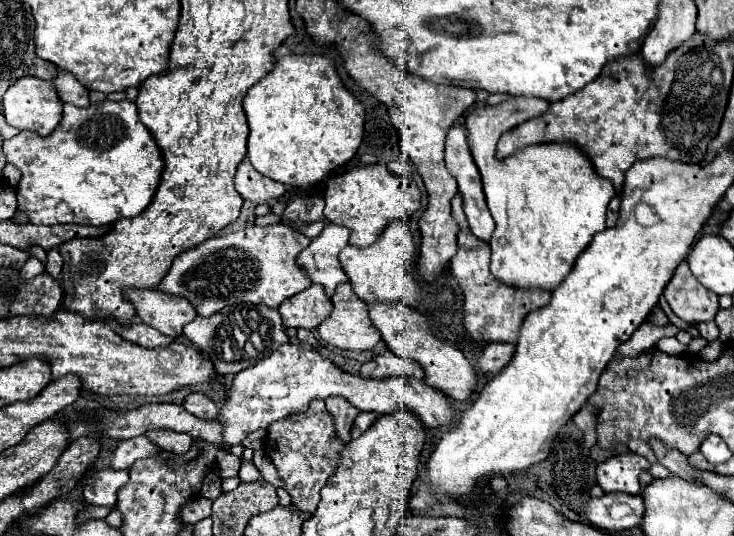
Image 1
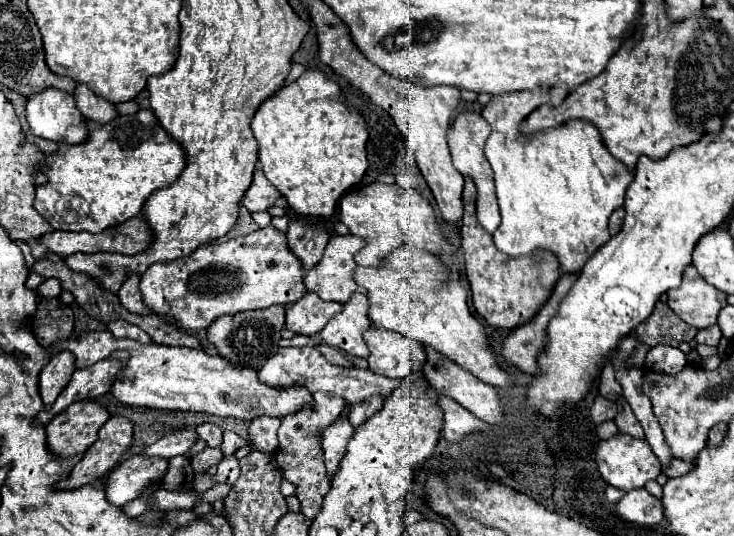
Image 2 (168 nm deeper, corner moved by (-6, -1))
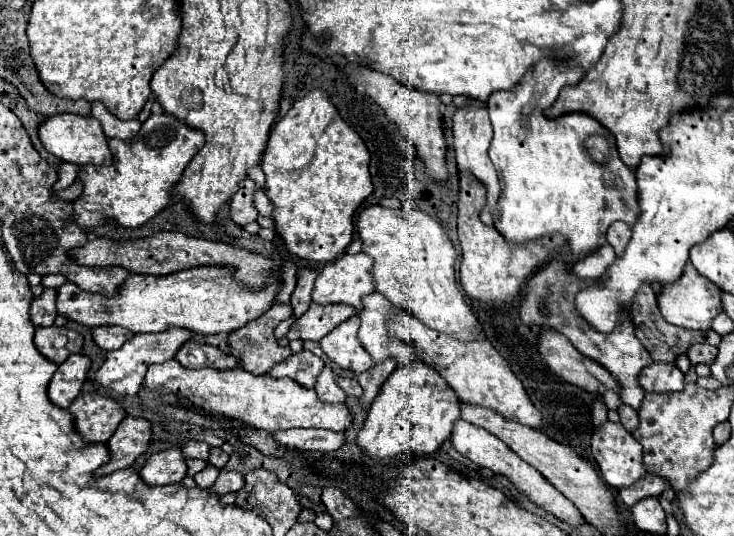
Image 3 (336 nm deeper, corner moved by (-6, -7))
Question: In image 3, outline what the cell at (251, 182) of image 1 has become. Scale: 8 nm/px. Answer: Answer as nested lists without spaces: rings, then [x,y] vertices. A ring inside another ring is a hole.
[[[245,179],[241,185],[239,185],[239,191],[231,197],[231,217],[237,225],[245,227],[247,223],[253,223],[257,221],[259,217],[259,211],[257,207],[253,205],[253,197],[255,193],[259,191],[259,185],[253,181],[253,179]]]

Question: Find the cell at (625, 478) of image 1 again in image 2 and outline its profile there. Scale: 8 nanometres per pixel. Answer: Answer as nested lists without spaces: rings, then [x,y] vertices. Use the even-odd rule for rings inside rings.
[[[617,433],[605,441],[599,443],[599,449],[597,449],[597,465],[599,465],[599,473],[603,475],[603,479],[613,485],[613,487],[619,487],[623,491],[633,491],[633,489],[639,489],[643,487],[647,481],[651,479],[657,479],[657,475],[661,473],[661,465],[659,465],[659,459],[655,457],[655,453],[651,451],[651,447],[647,445],[645,439],[635,439],[627,433]]]

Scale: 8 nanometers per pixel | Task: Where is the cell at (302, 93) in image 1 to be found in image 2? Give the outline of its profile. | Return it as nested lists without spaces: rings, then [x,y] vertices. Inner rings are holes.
[[[305,71],[295,83],[285,85],[271,99],[267,99],[255,113],[251,129],[259,141],[259,165],[265,177],[285,197],[289,209],[301,217],[331,219],[337,211],[339,199],[361,183],[367,171],[367,127],[363,117],[347,107],[339,97],[339,85],[329,81],[321,71]]]

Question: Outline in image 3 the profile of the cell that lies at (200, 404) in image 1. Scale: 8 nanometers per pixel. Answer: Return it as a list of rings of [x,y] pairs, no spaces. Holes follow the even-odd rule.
[[[211,447],[211,453],[209,453],[209,463],[211,463],[211,465],[223,469],[225,463],[227,463],[227,459],[229,459],[229,455],[227,455],[225,451],[221,451],[219,447]]]

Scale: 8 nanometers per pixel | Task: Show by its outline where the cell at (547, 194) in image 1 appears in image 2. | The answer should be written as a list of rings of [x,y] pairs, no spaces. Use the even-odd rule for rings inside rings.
[[[555,87],[495,95],[483,107],[481,115],[493,127],[485,145],[485,155],[495,171],[495,187],[501,207],[501,225],[493,233],[497,249],[511,257],[529,255],[535,249],[549,249],[559,257],[563,273],[579,273],[589,257],[611,239],[607,221],[615,209],[623,207],[625,191],[633,181],[633,171],[629,171],[621,161],[611,157],[607,147],[603,151],[603,137],[599,137],[599,129],[591,125],[591,121],[571,119],[565,121],[561,127],[543,129],[533,135],[521,131],[519,125],[531,111],[535,111],[543,103],[559,105],[567,97],[567,93],[569,89]]]

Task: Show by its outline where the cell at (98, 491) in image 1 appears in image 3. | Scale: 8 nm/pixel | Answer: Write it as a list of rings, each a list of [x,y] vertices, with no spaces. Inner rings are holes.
[[[177,447],[151,455],[145,461],[145,465],[139,469],[139,477],[149,487],[179,483],[185,477],[185,473],[187,473],[187,465],[183,455],[179,455]]]

